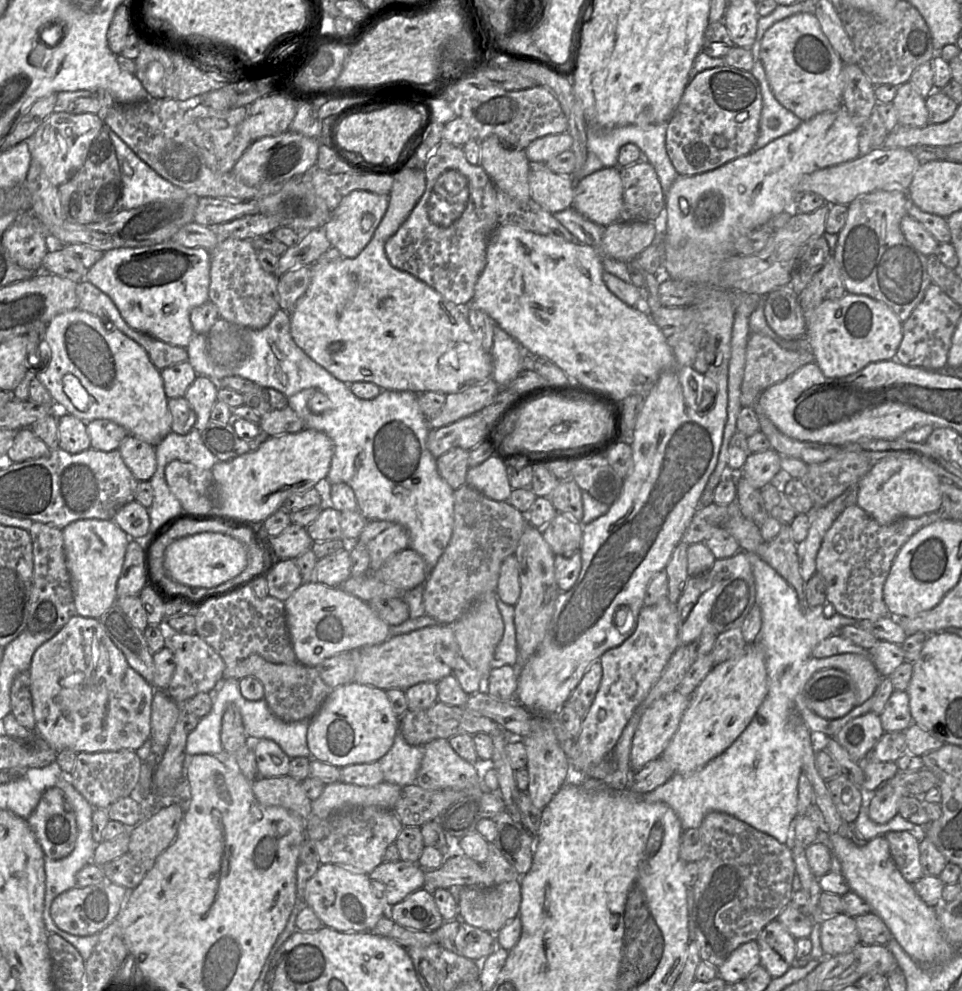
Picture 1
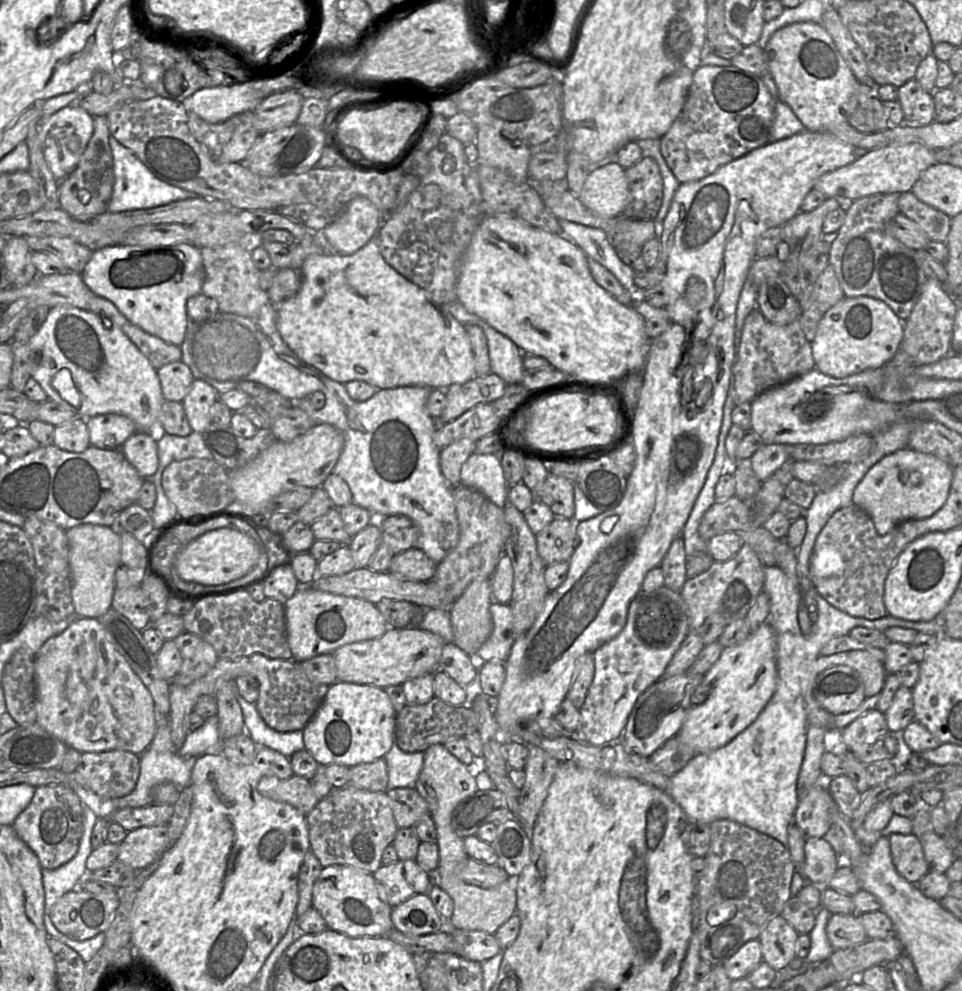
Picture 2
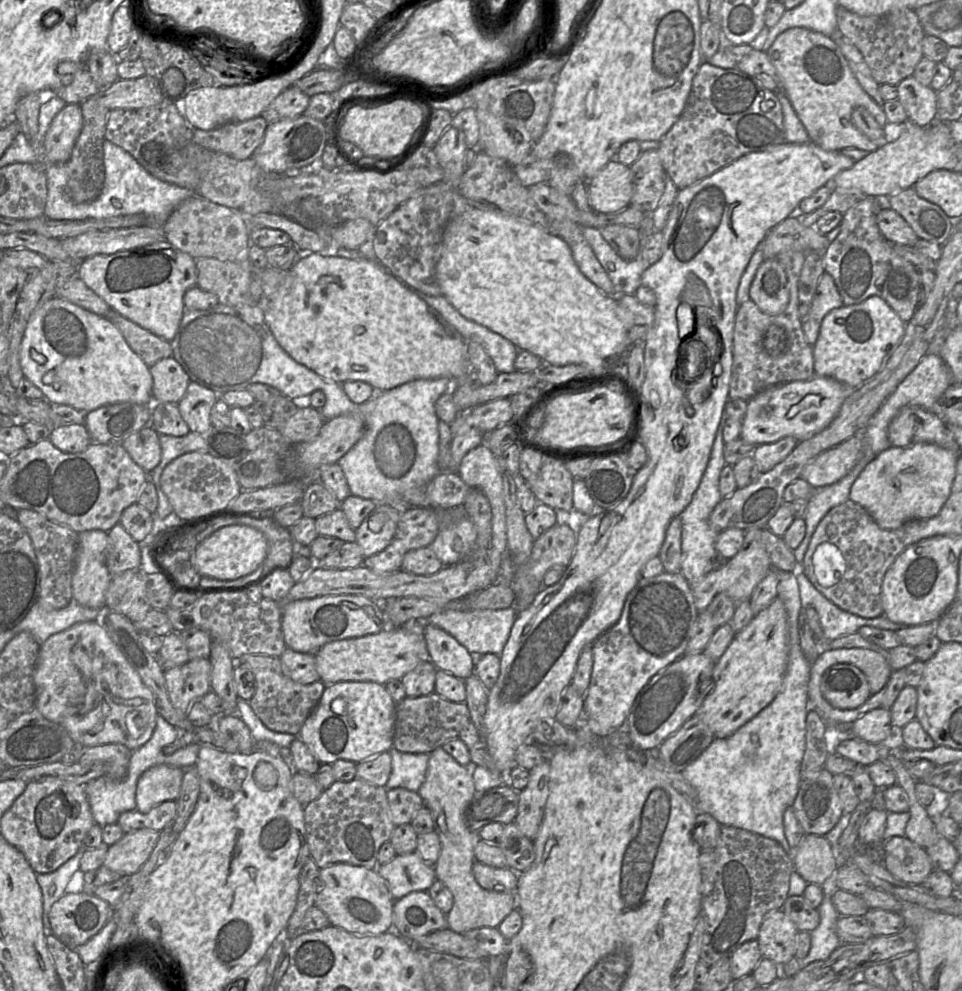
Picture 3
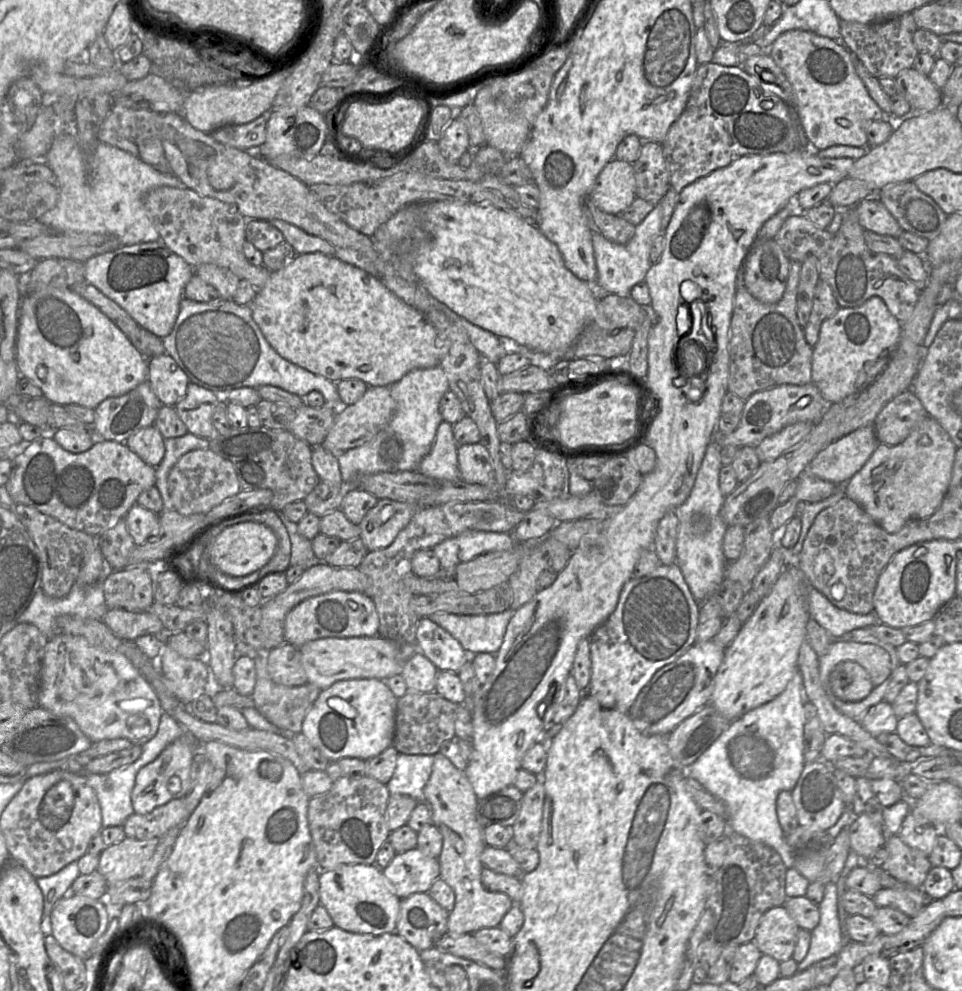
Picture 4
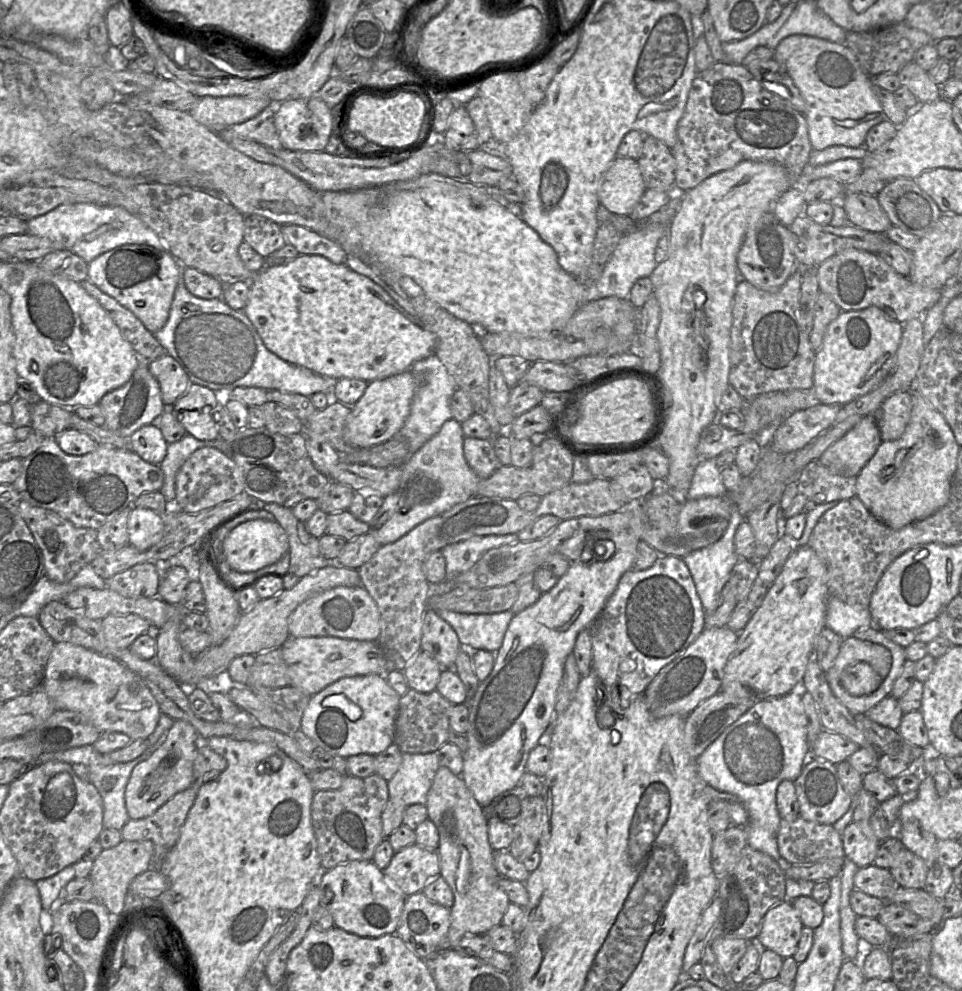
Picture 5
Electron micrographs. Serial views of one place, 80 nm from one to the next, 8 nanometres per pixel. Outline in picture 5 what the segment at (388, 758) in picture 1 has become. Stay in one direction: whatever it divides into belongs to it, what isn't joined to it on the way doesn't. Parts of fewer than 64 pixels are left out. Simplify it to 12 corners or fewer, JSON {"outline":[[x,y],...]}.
{"outline":[[438,750],[403,753],[388,781],[389,800],[426,805]]}

